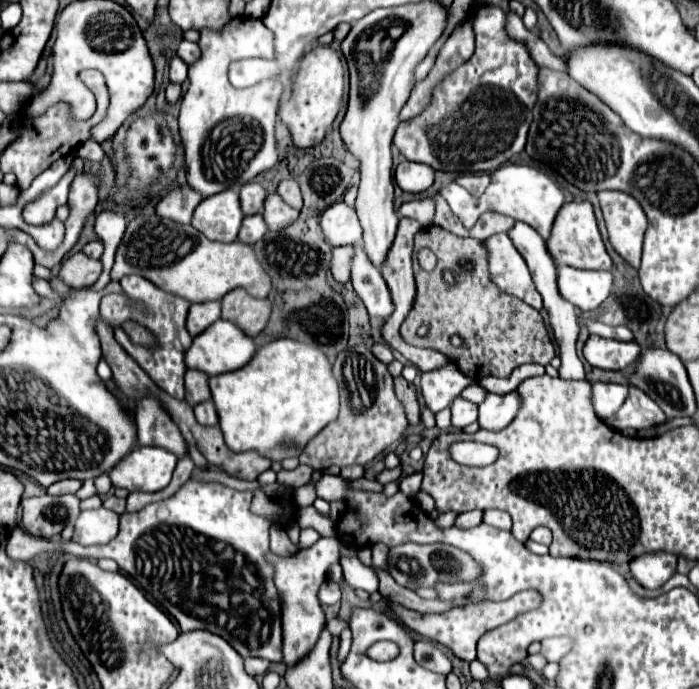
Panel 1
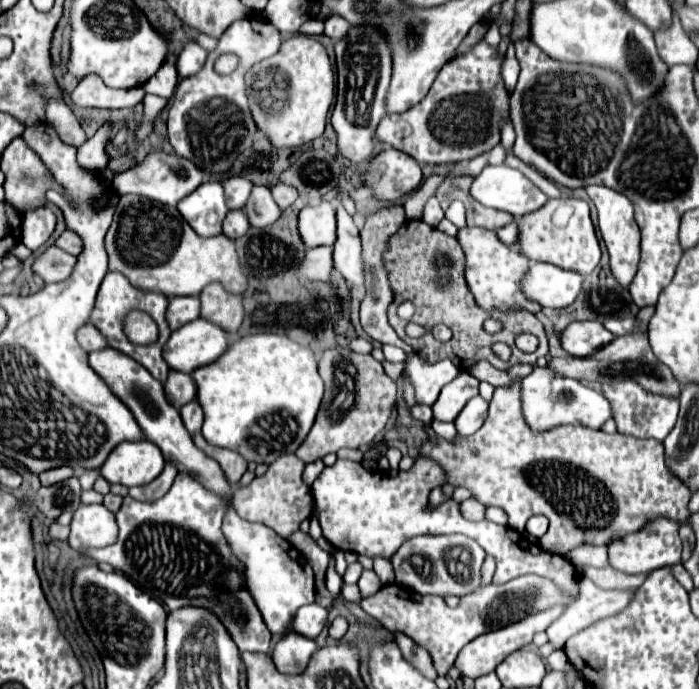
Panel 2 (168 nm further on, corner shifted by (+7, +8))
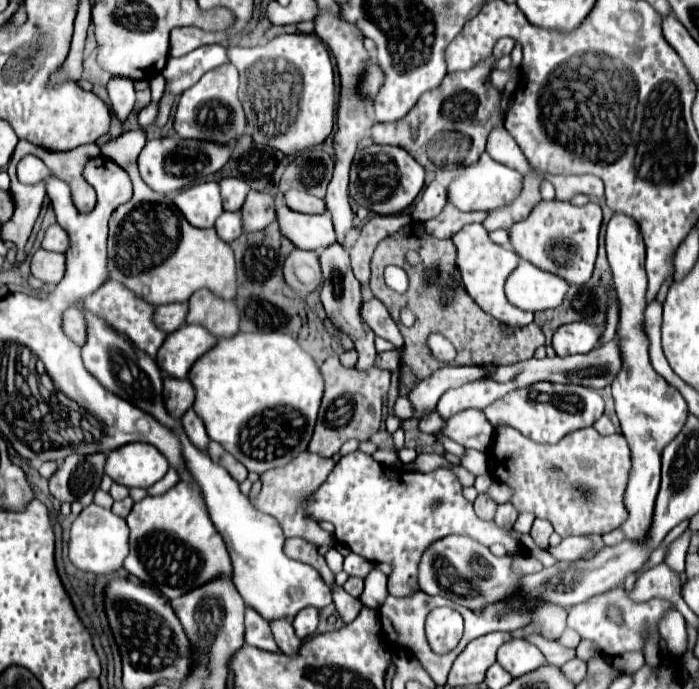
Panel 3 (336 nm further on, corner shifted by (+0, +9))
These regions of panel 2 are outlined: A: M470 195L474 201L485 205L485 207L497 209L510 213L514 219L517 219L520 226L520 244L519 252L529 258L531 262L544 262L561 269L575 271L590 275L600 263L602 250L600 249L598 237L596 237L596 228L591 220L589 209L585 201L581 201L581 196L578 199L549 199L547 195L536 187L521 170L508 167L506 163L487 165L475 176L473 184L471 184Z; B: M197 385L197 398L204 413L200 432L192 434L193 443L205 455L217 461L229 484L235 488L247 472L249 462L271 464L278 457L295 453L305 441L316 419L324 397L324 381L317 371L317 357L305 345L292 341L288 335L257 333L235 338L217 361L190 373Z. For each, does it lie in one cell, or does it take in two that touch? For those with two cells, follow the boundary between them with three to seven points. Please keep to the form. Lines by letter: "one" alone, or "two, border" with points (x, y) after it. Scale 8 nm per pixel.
A: two, border (547, 202), (535, 211), (517, 219)
B: two, border (200, 431), (209, 443), (236, 450), (248, 462)

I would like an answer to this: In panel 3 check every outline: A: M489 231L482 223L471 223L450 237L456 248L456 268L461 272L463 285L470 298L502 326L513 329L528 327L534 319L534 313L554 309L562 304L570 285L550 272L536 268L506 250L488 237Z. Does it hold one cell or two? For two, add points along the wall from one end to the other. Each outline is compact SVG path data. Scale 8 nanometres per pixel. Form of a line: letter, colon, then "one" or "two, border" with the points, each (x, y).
A: two, border (521, 259), (505, 279), (503, 291), (505, 297), (513, 306), (533, 313)

